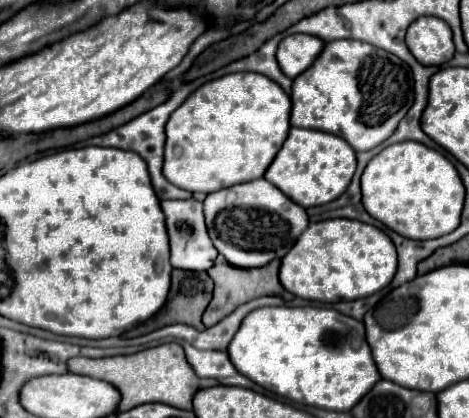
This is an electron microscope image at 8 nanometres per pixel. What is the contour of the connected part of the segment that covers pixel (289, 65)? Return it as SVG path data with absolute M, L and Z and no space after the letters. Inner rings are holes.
M293 34L279 42L277 50L277 62L285 76L291 80L297 78L301 72L305 72L315 58L321 54L323 42L309 34Z

